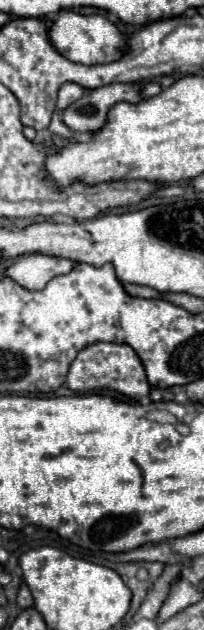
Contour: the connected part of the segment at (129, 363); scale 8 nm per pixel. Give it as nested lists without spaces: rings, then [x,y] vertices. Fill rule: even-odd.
[[[96,342],[96,344],[86,346],[84,350],[80,350],[66,376],[66,386],[74,392],[110,388],[110,390],[116,390],[134,400],[140,400],[140,398],[148,396],[148,392],[150,392],[150,384],[146,380],[142,362],[136,356],[136,352],[128,344],[112,344],[112,342]]]

